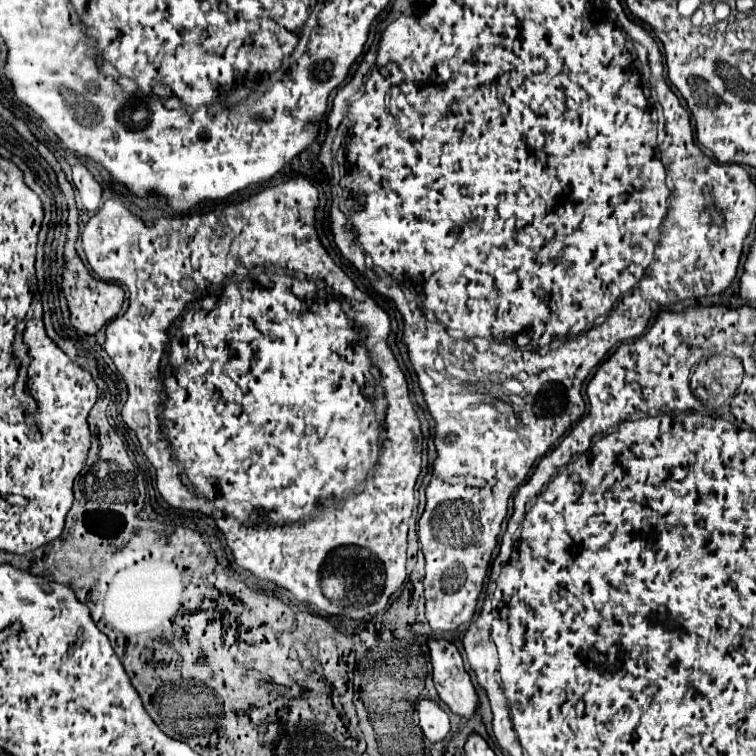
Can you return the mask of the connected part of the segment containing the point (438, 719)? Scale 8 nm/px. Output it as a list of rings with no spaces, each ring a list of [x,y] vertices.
[[[420,699],[418,701],[418,717],[420,717],[420,727],[422,727],[424,735],[432,743],[438,743],[448,735],[448,731],[450,731],[448,713],[436,701]]]

